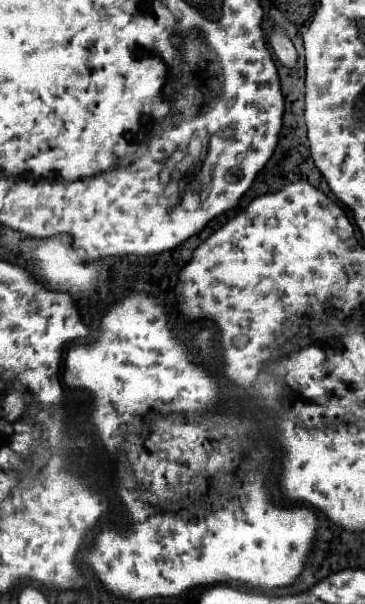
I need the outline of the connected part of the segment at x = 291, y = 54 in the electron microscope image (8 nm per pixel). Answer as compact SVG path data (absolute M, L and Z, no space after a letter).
M275 26L271 30L269 44L271 44L271 48L273 48L273 52L275 52L275 56L277 56L277 60L281 64L285 64L289 68L295 66L295 62L297 62L297 50L295 50L293 42L289 40L289 36L287 36L287 32L283 28L277 28Z

